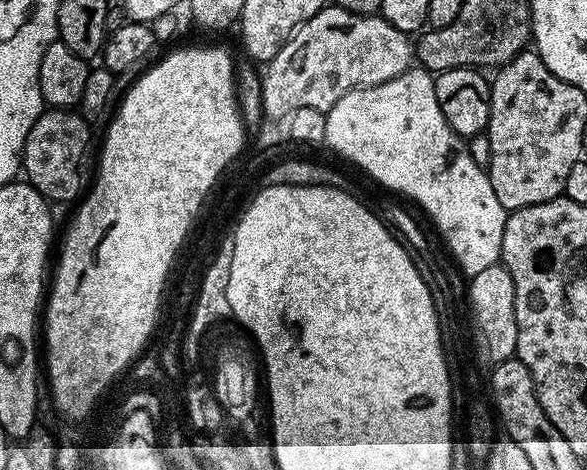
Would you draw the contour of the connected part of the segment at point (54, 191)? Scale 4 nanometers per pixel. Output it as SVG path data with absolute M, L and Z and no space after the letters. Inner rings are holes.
M74 109L43 110L36 125L32 125L26 138L26 148L22 151L22 167L24 175L26 171L25 178L47 201L66 203L83 194L82 158L90 143L89 126L91 124Z

